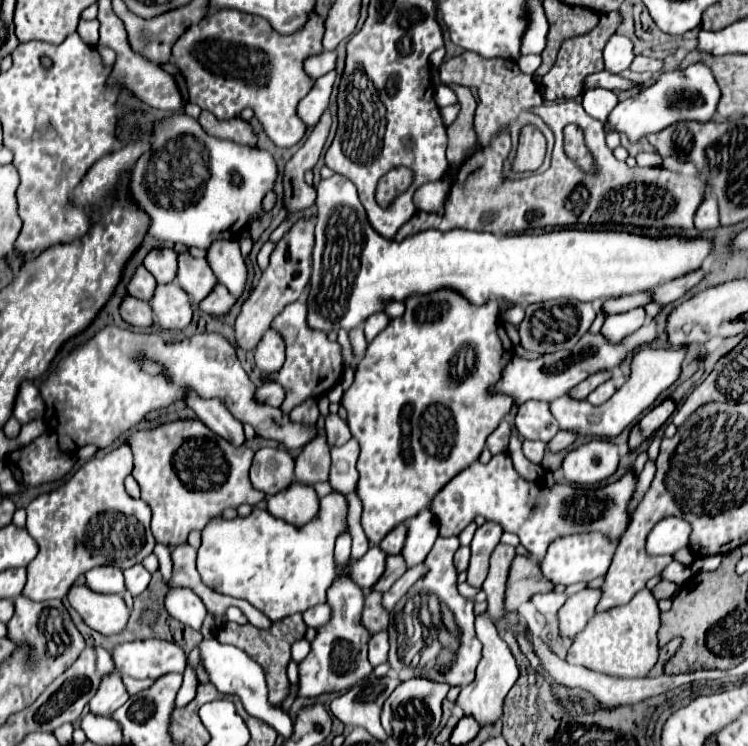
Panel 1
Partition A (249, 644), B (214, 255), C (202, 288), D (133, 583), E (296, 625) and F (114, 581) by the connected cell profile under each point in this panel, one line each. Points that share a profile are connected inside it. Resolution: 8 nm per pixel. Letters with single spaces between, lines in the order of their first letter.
A E
B
C
D
F

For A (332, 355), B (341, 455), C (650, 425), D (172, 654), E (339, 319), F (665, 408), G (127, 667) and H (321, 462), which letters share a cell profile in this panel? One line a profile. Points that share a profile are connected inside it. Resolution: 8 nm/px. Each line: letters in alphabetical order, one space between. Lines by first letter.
A
B
C F
D G
E
H

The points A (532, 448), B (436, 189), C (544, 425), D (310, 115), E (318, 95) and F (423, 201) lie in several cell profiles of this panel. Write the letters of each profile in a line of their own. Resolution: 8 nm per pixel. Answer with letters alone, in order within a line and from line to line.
A
B F
C
D E

